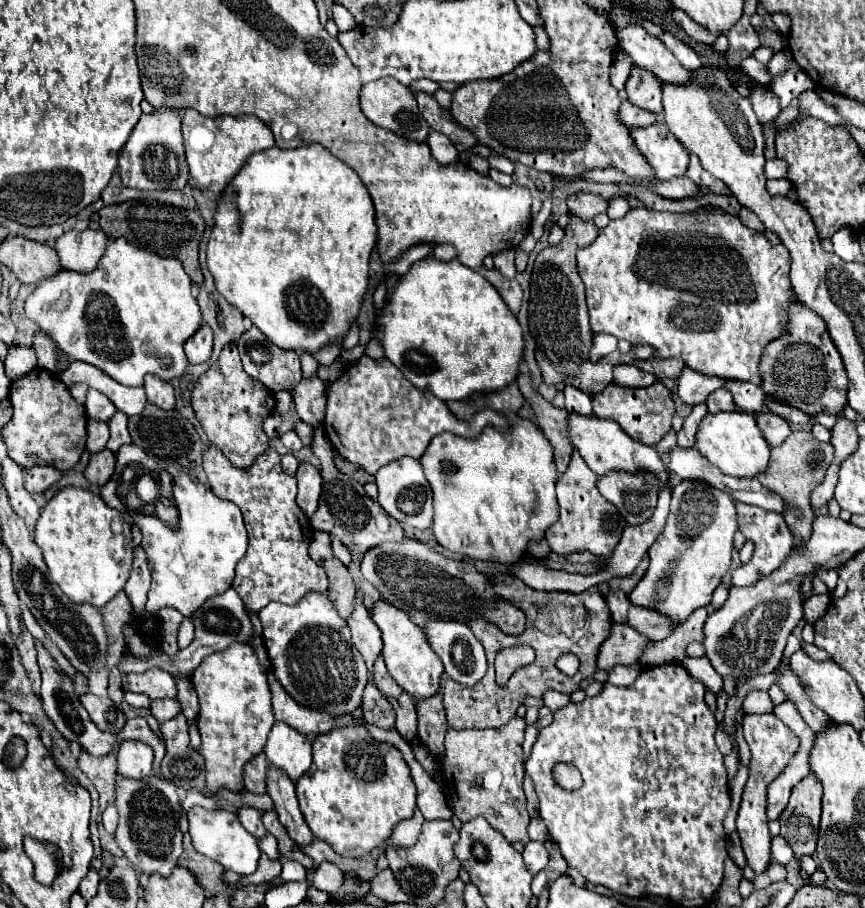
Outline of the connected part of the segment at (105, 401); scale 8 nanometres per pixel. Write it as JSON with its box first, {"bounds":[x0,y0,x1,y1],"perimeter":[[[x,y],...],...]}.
{"bounds":[86,393,116,421],"perimeter":[[[88,393],[88,403],[86,403],[86,413],[92,419],[100,419],[100,421],[108,421],[110,415],[114,415],[116,407],[112,405],[112,401],[102,395],[102,393]]]}

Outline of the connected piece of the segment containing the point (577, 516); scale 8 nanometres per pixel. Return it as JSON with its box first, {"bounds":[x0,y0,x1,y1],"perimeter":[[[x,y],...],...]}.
{"bounds":[544,451,626,559],"perimeter":[[[574,451],[568,471],[556,483],[560,517],[552,527],[548,527],[544,535],[554,553],[570,555],[580,551],[590,551],[592,555],[598,555],[604,559],[612,555],[618,539],[622,537],[626,521],[622,519],[622,515],[618,515],[618,509],[612,503],[606,503],[606,499],[602,499],[596,487],[596,481],[598,477],[586,467],[580,453]]]}

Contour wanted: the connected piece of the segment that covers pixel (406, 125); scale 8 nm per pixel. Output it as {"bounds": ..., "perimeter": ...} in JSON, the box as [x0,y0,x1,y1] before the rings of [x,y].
{"bounds":[360,77,430,143],"perimeter":[[[392,77],[390,79],[378,79],[374,83],[366,83],[360,91],[360,105],[362,105],[362,113],[370,121],[374,121],[378,127],[394,131],[400,137],[422,143],[422,141],[426,141],[426,137],[430,133],[426,119],[422,119],[420,111],[418,111],[418,103],[414,99],[414,93],[406,85],[398,83]]]}

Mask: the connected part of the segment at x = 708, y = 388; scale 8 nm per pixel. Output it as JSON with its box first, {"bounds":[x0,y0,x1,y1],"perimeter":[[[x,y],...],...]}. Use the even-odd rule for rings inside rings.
{"bounds":[676,367,724,405],"perimeter":[[[684,367],[682,373],[678,375],[676,379],[676,391],[678,391],[678,397],[688,403],[688,405],[698,405],[698,403],[704,403],[706,397],[724,387],[724,379],[718,379],[718,377],[712,377],[712,375],[704,375],[700,371],[694,371],[690,367]]]}

